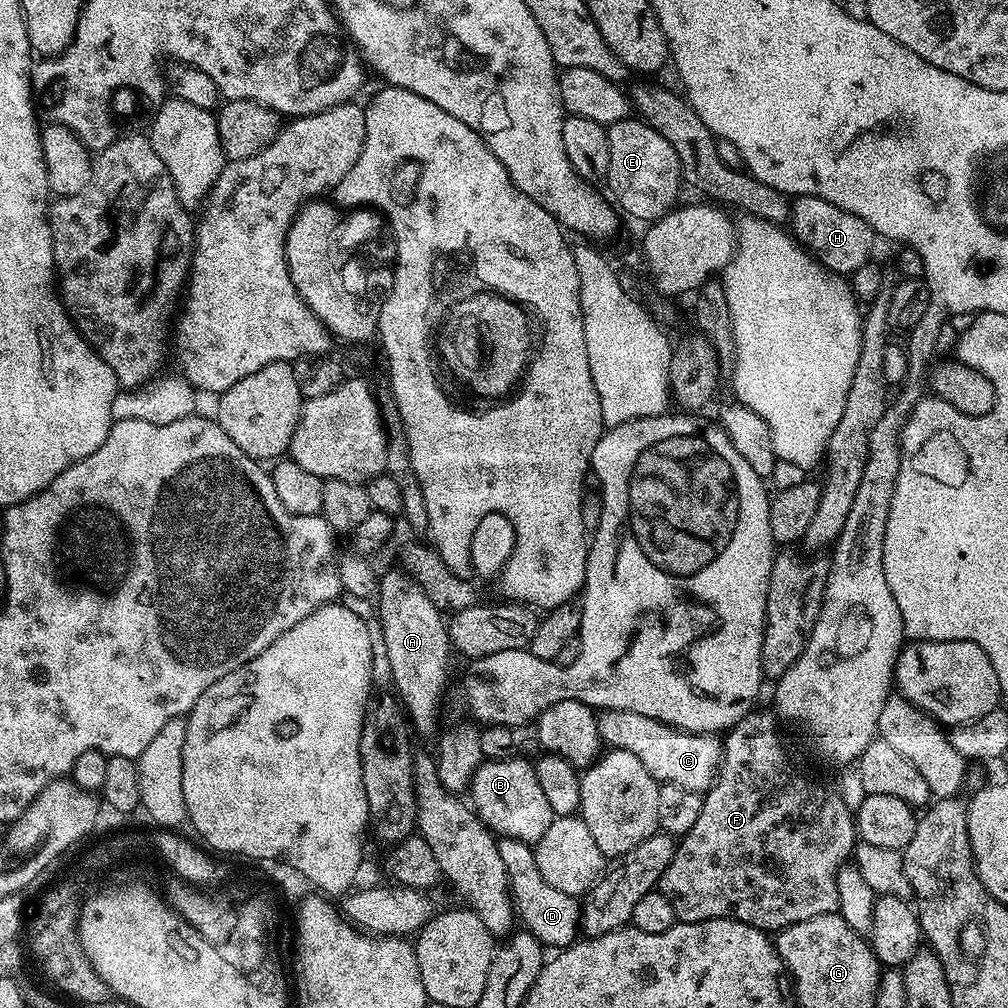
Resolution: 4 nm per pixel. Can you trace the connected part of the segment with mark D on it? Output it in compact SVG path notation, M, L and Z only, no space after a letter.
M505 836L497 839L496 846L506 868L508 891L511 893L515 915L523 931L534 934L534 938L538 938L538 942L548 950L568 948L576 943L578 933L581 931L581 901L570 894L562 894L562 890L554 890L554 886L550 886L550 882L542 878L542 874L538 871L533 845L518 838Z

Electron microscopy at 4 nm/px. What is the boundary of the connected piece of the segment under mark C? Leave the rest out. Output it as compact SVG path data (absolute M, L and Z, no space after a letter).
M613 708L597 711L596 725L601 741L609 749L621 748L634 754L634 758L638 758L638 762L642 762L642 766L646 766L646 770L650 770L652 777L660 784L682 786L686 790L694 790L701 794L712 787L722 755L721 741L715 735L703 732L681 732L679 728L671 728L669 724L663 724L654 718L646 718L646 714L634 714L634 710L614 710Z

